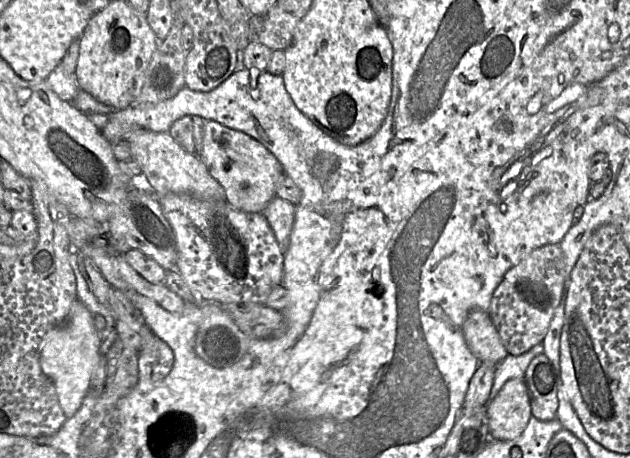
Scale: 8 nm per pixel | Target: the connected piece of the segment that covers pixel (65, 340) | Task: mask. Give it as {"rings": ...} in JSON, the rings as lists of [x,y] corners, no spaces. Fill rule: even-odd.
{"rings":[[[79,299],[73,302],[64,321],[49,330],[40,343],[40,367],[53,382],[66,419],[74,416],[89,392],[93,372],[101,359],[99,345],[100,337],[92,313]]]}

